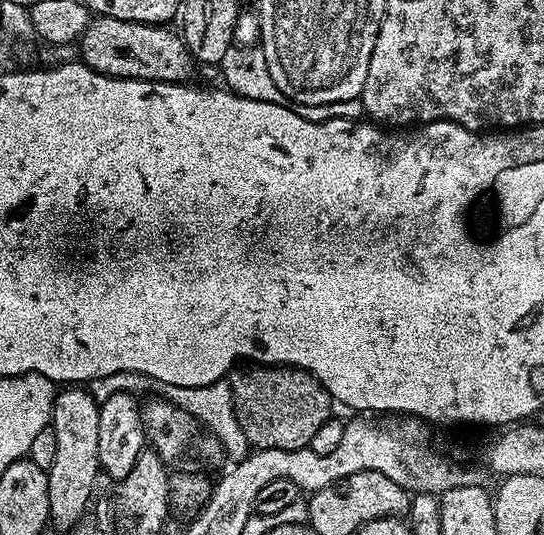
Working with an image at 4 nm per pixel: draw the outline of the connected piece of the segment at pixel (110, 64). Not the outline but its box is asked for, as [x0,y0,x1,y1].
[79,16,197,83]

